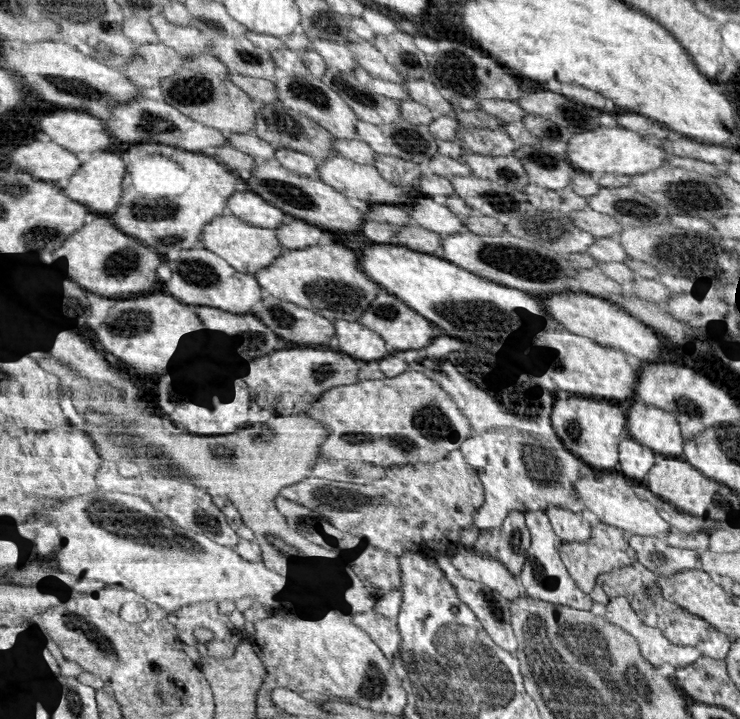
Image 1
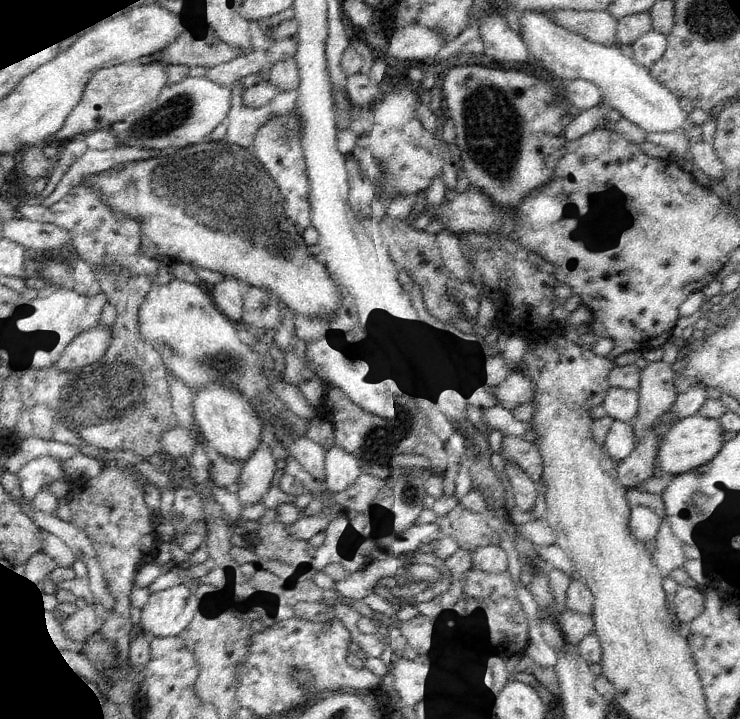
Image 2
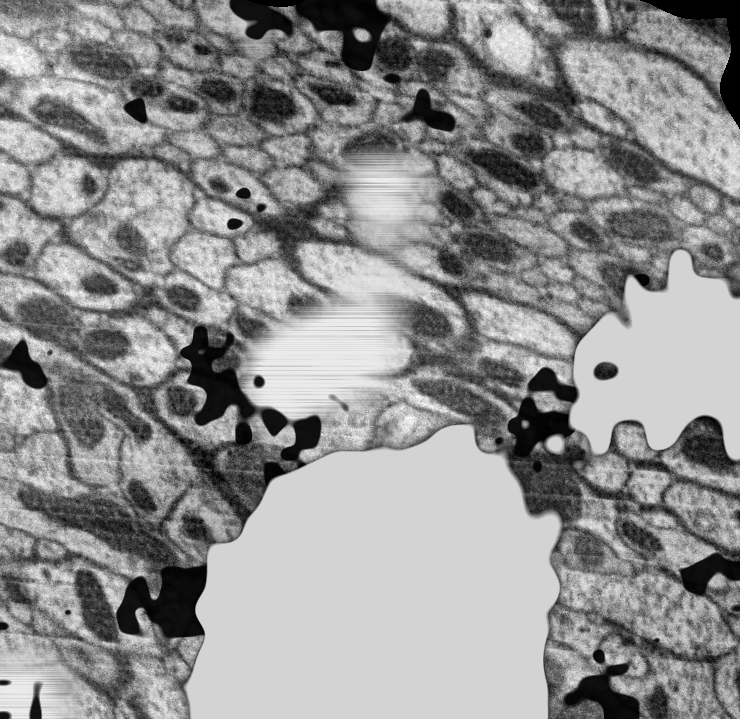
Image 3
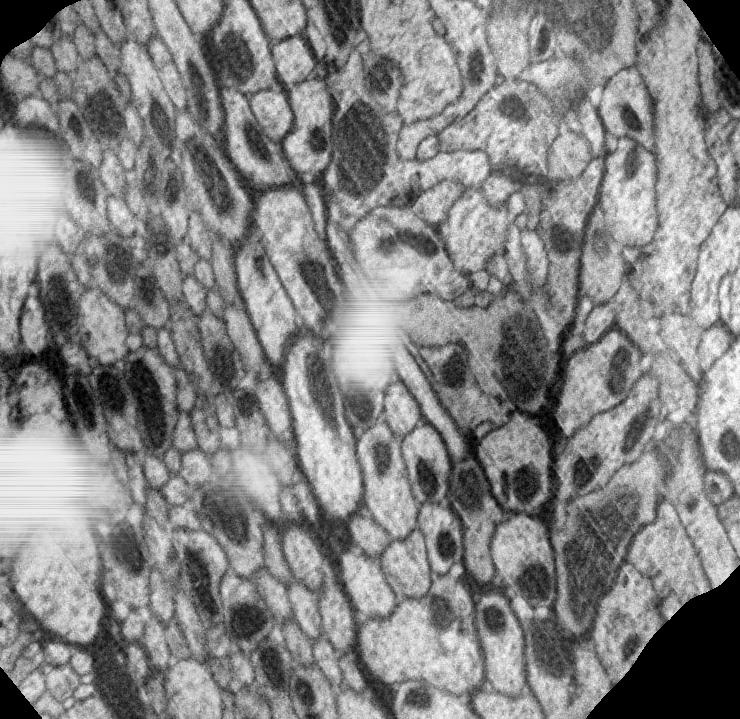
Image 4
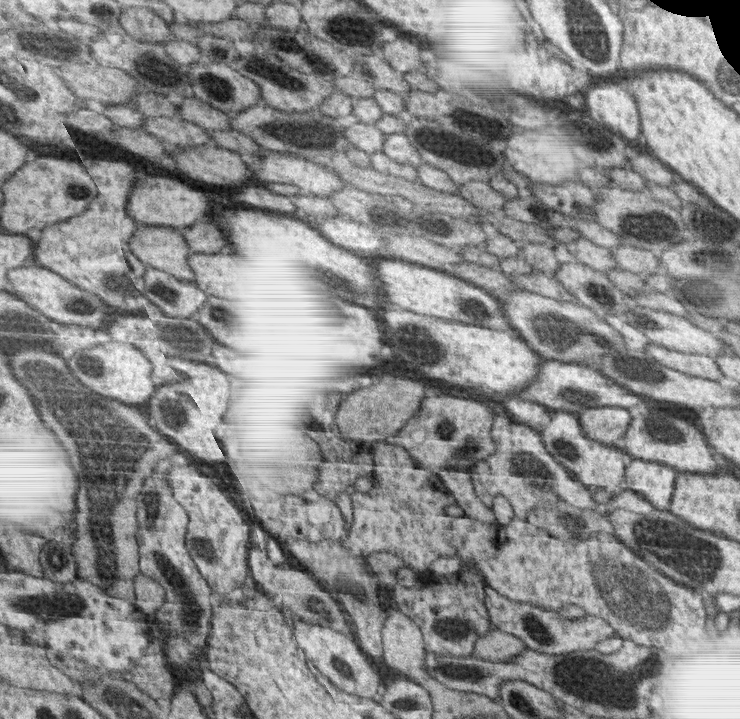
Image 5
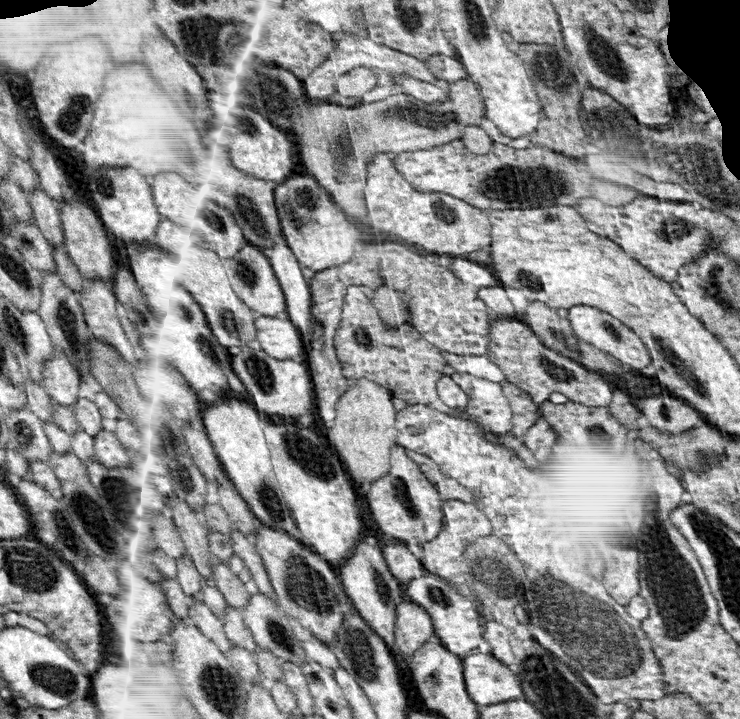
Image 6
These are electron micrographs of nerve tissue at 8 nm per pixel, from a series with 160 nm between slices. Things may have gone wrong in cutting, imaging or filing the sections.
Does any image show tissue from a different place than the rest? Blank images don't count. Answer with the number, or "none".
2

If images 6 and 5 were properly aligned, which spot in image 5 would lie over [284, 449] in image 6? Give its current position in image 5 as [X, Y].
[394, 324]

